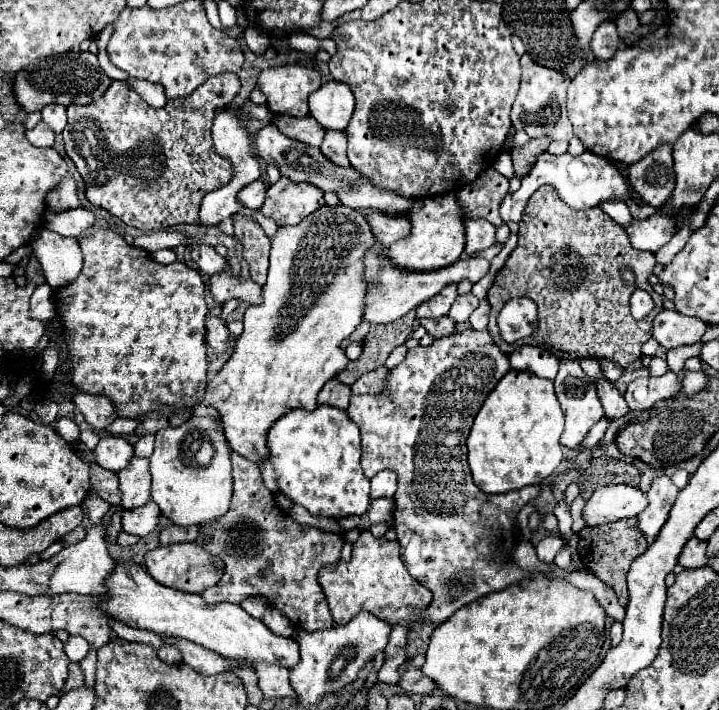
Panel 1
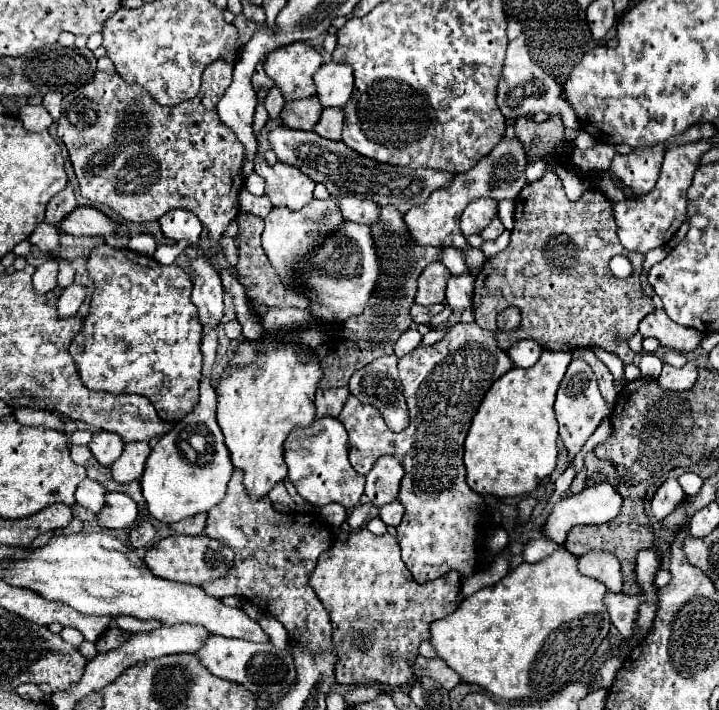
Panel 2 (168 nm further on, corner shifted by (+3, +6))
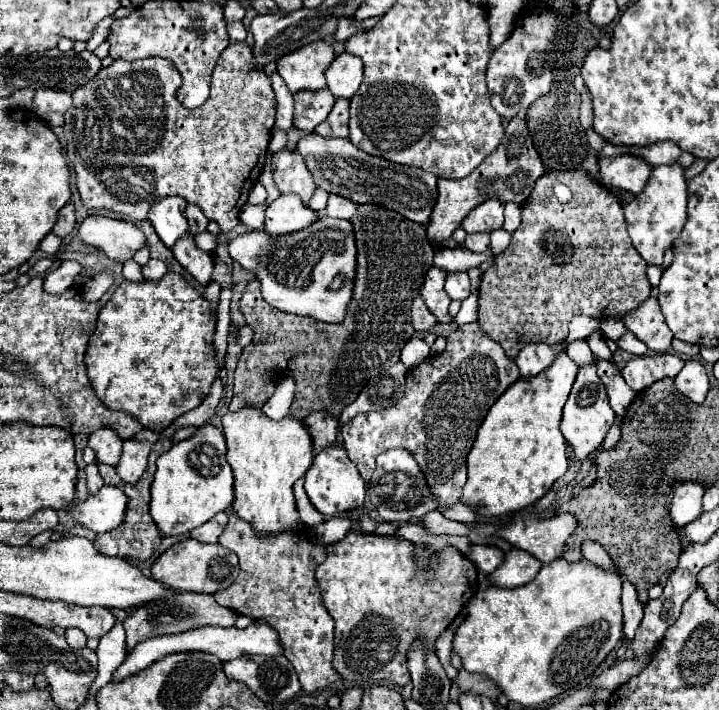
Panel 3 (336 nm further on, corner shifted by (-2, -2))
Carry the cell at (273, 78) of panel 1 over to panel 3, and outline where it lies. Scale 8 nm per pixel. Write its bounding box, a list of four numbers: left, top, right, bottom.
[277,41,335,93]

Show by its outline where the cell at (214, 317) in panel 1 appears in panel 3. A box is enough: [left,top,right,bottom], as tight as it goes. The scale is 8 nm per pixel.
[173,235,213,287]

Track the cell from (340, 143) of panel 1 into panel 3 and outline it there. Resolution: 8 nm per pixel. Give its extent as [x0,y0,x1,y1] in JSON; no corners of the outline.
[315,99,349,137]

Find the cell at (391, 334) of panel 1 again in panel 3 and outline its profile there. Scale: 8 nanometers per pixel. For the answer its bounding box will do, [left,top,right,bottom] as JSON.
[229,205,435,417]

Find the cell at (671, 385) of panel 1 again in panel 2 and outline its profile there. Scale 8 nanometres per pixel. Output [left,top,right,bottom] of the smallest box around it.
[658,361,698,391]

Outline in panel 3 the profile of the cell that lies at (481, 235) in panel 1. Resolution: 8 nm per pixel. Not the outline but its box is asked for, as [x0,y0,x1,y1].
[463,199,505,233]

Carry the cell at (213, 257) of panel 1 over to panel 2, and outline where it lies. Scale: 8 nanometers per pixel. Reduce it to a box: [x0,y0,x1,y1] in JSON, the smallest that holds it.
[158,209,202,245]

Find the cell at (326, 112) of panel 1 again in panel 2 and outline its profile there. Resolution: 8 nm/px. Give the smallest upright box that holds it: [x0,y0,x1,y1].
[314,61,352,107]

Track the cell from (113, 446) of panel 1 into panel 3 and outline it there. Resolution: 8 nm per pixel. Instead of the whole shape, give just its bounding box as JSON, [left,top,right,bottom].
[89,429,123,467]

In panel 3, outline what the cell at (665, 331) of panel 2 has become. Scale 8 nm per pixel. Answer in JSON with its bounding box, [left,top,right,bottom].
[623,297,673,353]

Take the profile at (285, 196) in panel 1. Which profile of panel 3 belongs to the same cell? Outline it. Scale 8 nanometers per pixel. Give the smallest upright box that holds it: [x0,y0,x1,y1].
[271,149,317,205]

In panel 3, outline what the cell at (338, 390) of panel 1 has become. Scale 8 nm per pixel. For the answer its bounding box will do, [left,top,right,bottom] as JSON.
[305,411,339,453]

